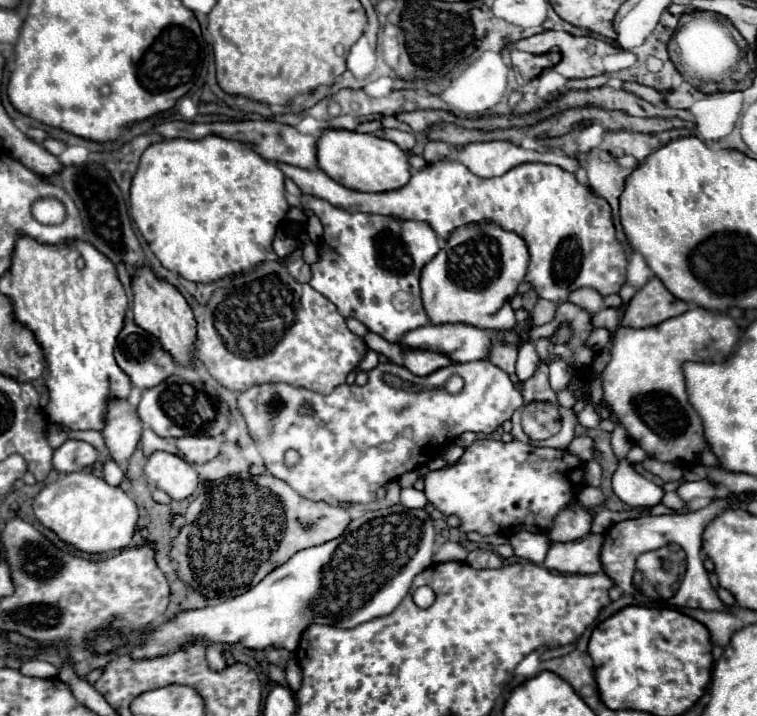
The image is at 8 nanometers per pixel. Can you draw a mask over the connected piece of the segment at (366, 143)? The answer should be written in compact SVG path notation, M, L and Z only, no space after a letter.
M326 128L316 142L316 162L318 168L324 170L332 180L360 192L396 190L410 180L410 164L406 152L402 152L390 140L354 130Z

